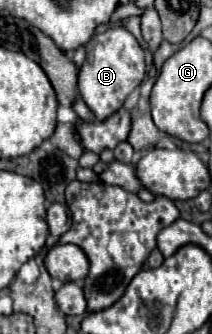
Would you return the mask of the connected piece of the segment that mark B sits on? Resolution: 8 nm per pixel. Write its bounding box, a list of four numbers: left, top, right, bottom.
[77,28,145,122]

